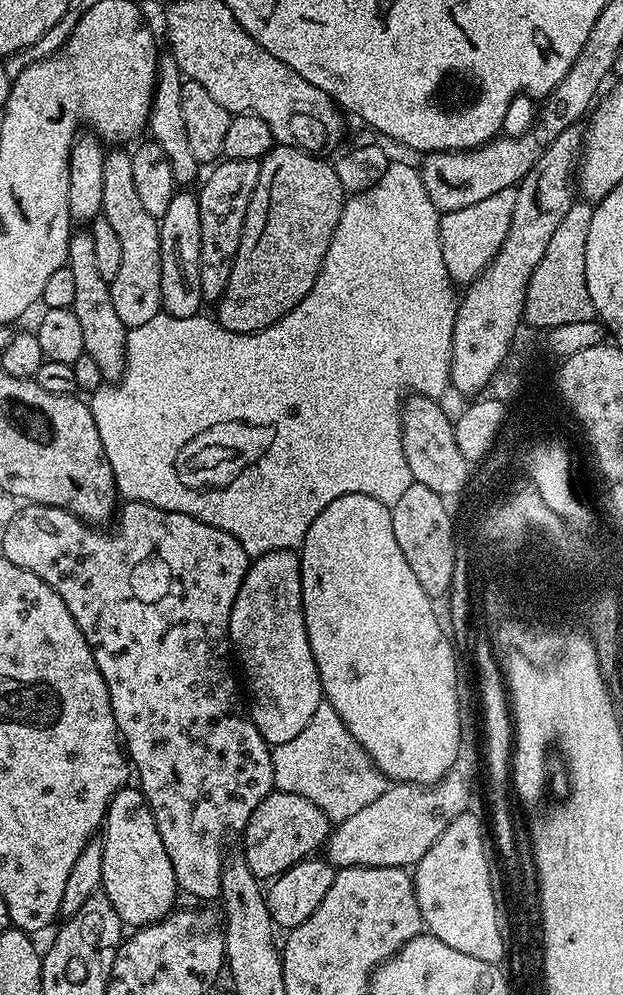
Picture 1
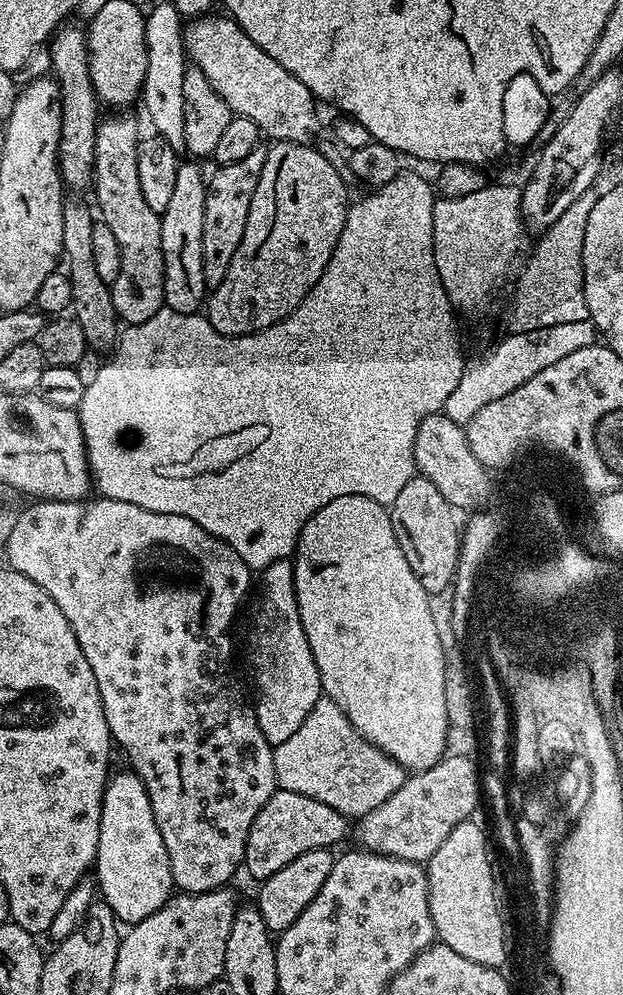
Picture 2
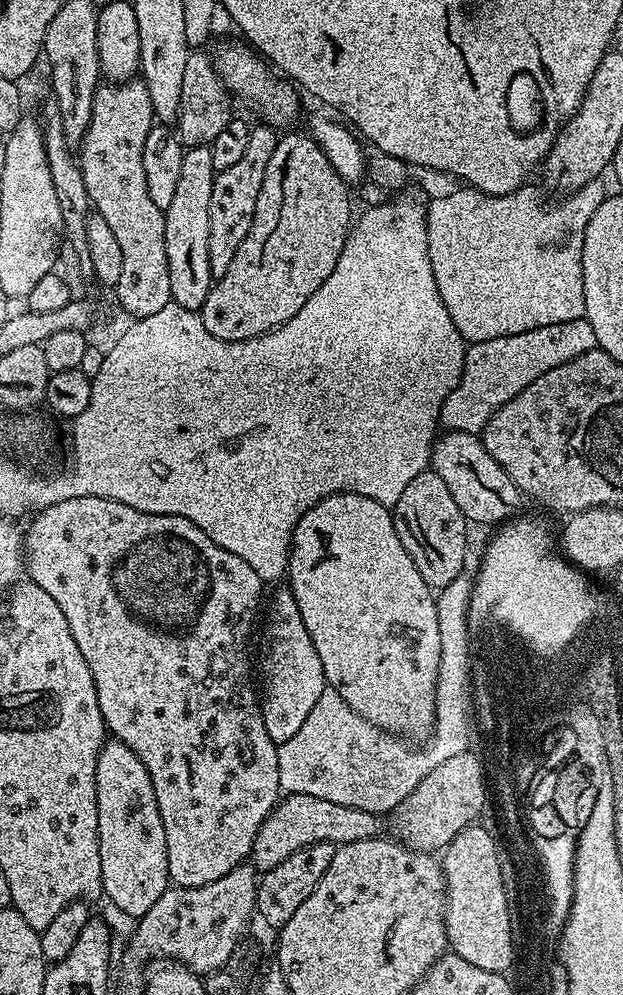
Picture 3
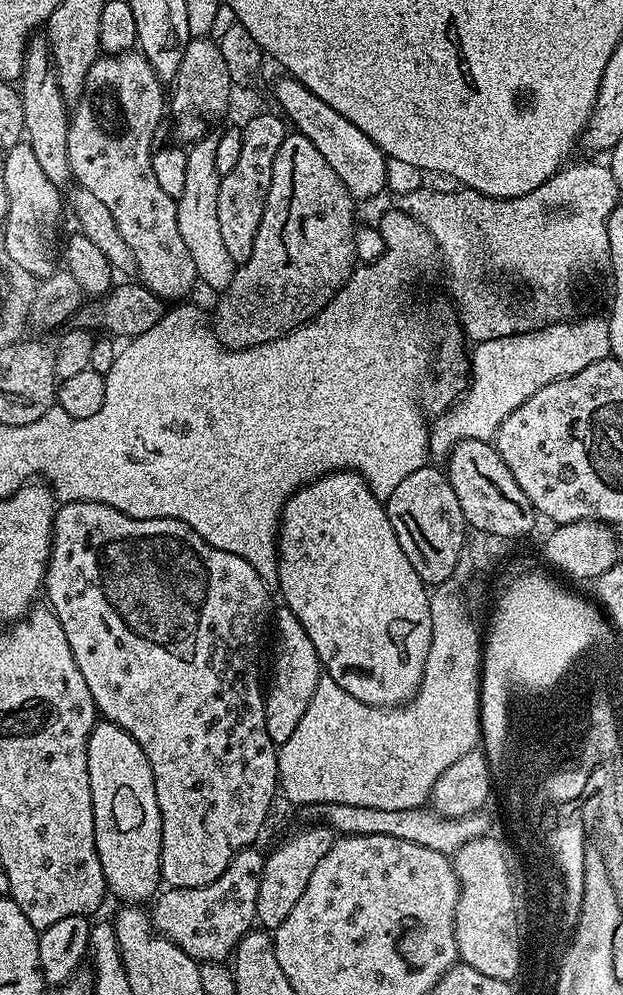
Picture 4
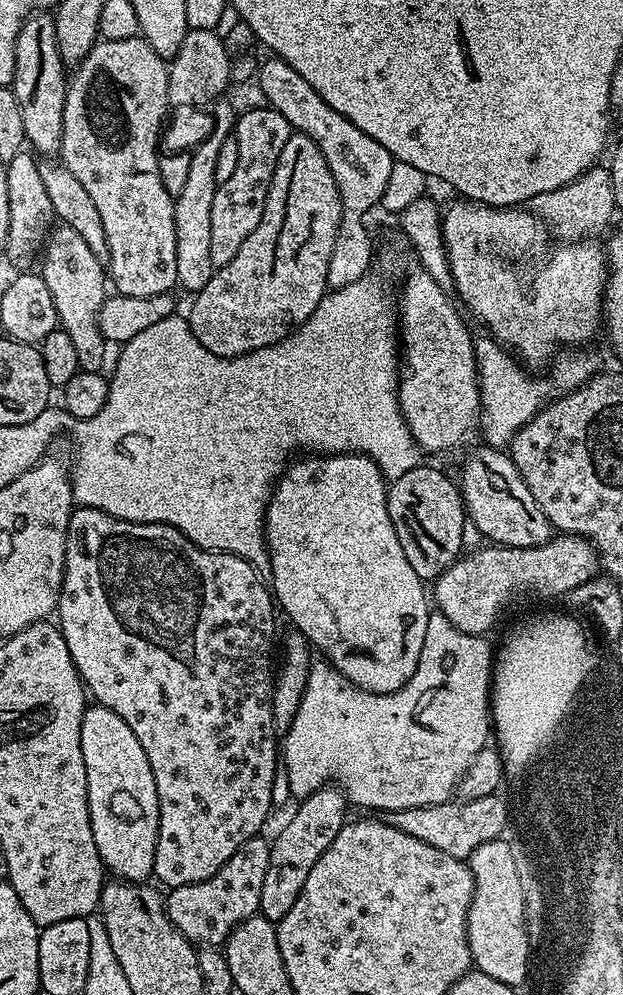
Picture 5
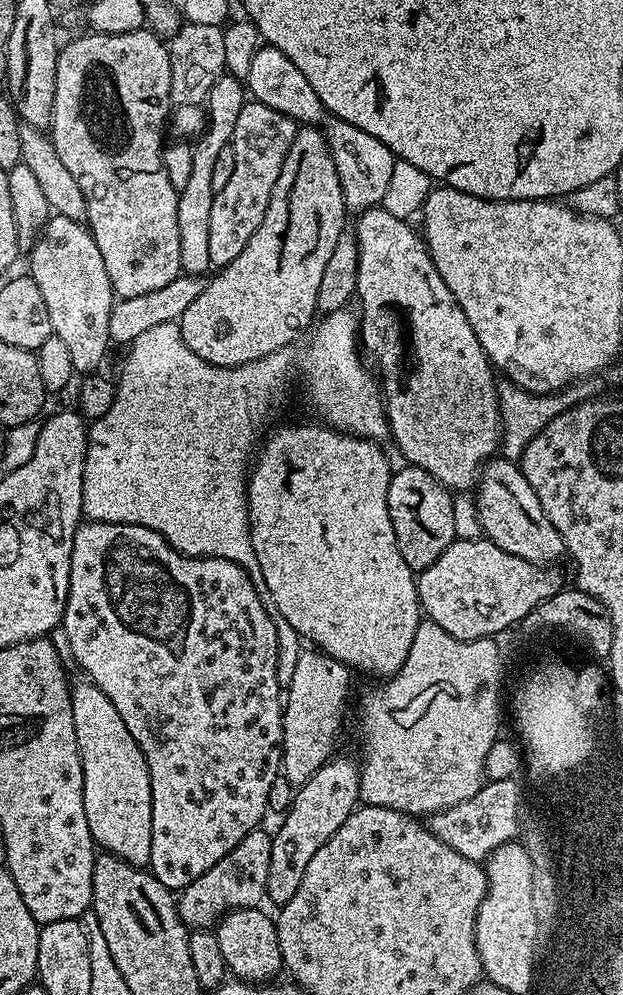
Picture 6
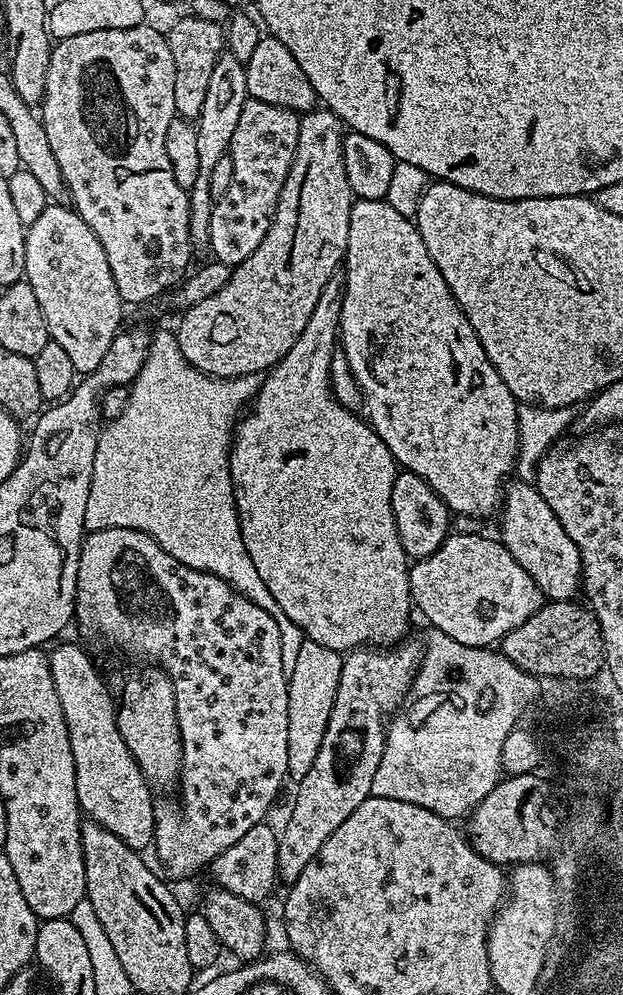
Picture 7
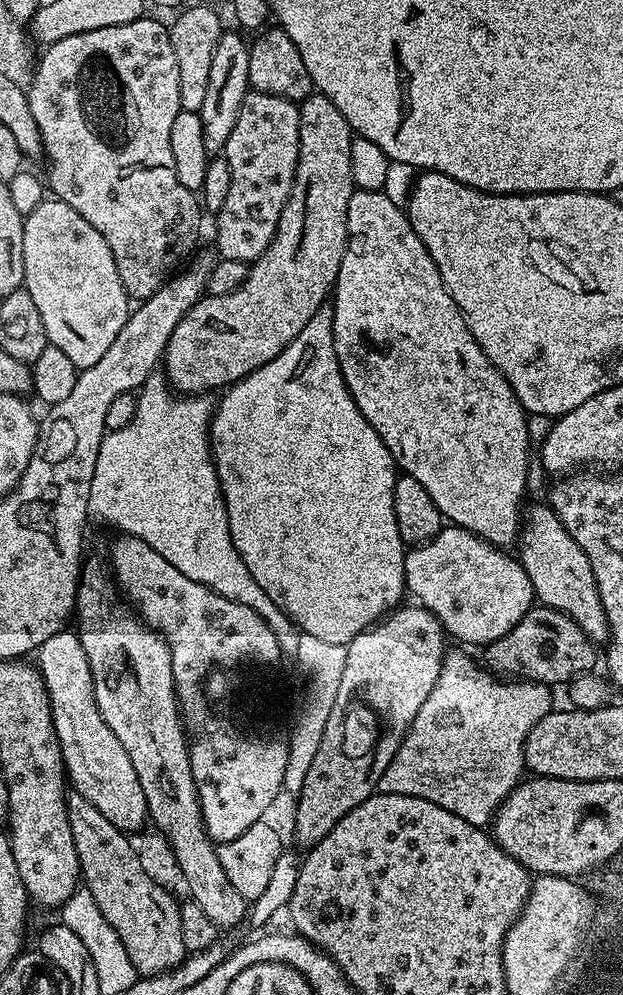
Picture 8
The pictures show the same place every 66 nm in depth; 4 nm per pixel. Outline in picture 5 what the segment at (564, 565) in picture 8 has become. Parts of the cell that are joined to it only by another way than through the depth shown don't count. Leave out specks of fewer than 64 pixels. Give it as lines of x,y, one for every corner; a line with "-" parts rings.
481,446
468,456
464,469
458,475
460,495
464,498
467,519
485,536
485,541
505,548
536,548
552,539
554,529
549,520
544,519
530,486
518,474
511,455
507,451

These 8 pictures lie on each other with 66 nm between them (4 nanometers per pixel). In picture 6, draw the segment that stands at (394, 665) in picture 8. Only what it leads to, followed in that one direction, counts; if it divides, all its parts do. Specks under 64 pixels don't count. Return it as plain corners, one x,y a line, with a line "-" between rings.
337,755
335,758
329,758
320,769
313,774
305,784
299,785
295,789
296,797
292,800
292,805
288,808
288,813
284,816
284,821
280,824
280,829
274,832
272,836
272,845
270,846
270,874
266,877
267,899
273,900
276,906
282,906
294,898
298,890
298,885
302,882
302,877
306,874
306,865
310,858
330,842
330,838
350,818
350,814
355,812
360,800
360,764
357,761
347,760
346,757

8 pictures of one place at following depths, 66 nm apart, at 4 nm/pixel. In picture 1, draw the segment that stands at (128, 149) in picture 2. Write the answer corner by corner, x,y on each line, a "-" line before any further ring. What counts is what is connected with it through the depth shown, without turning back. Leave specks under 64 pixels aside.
112,150
105,155
102,166
102,219
114,226
114,234
118,234
118,243
122,245
122,267
118,270
118,278
111,280
114,310
118,310
118,318
122,318
125,328
137,328
142,322
150,322
161,312
160,283
162,282
162,258
160,257
160,225
157,217
151,216
142,206
134,187
134,166
131,155
124,150

